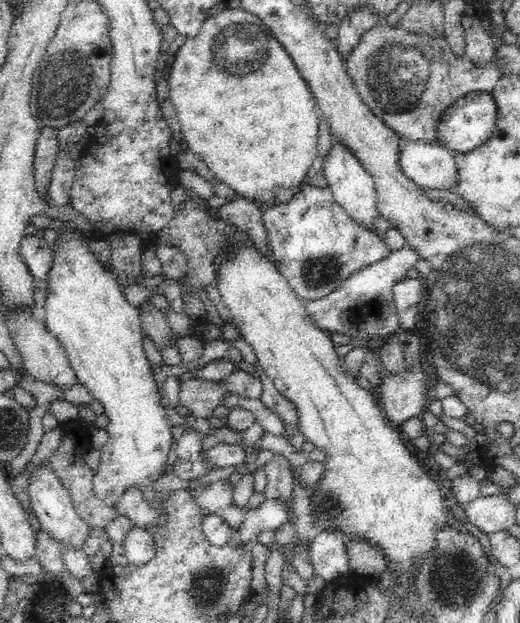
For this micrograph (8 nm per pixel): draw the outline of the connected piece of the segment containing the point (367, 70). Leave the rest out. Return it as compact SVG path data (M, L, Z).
M378 23L363 32L356 46L347 55L345 64L360 99L375 116L383 119L387 127L395 131L400 139L427 144L439 144L439 139L436 139L436 127L445 111L457 99L473 92L490 93L500 79L497 54L493 54L485 63L471 62L467 54L453 54L444 37L433 37L421 31L407 31L403 26L393 27L385 23Z

